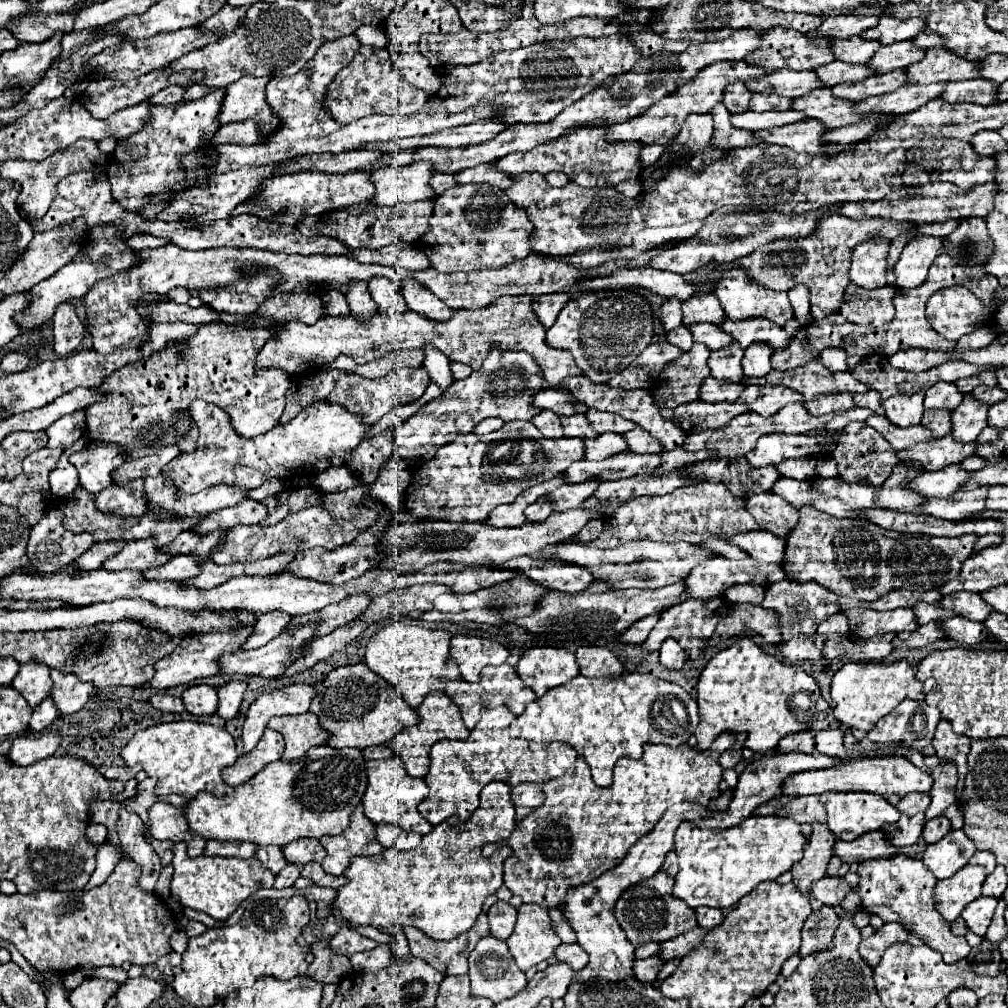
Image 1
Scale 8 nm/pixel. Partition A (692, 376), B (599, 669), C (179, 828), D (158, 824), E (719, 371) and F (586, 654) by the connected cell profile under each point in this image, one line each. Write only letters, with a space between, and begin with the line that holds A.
A
B F
C D
E

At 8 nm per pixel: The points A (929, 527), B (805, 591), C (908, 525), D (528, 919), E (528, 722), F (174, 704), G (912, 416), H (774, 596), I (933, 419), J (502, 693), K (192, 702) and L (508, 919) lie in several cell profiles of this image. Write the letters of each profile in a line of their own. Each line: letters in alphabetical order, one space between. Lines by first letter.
A C
B H
D
E
F
G
I
J
K
L

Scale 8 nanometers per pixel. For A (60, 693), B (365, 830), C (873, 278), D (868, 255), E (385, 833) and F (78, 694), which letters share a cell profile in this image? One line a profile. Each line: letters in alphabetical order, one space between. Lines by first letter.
A F
B
C D
E

